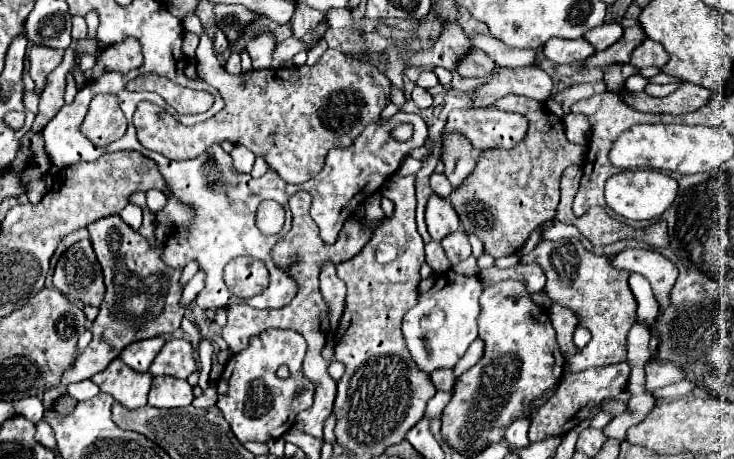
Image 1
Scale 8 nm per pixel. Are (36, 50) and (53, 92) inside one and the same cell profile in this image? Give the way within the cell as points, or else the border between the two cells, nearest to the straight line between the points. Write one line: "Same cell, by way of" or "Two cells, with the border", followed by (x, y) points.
Two cells, with the border (39, 95), (42, 87), (46, 84), (47, 76), (61, 63), (66, 52)

